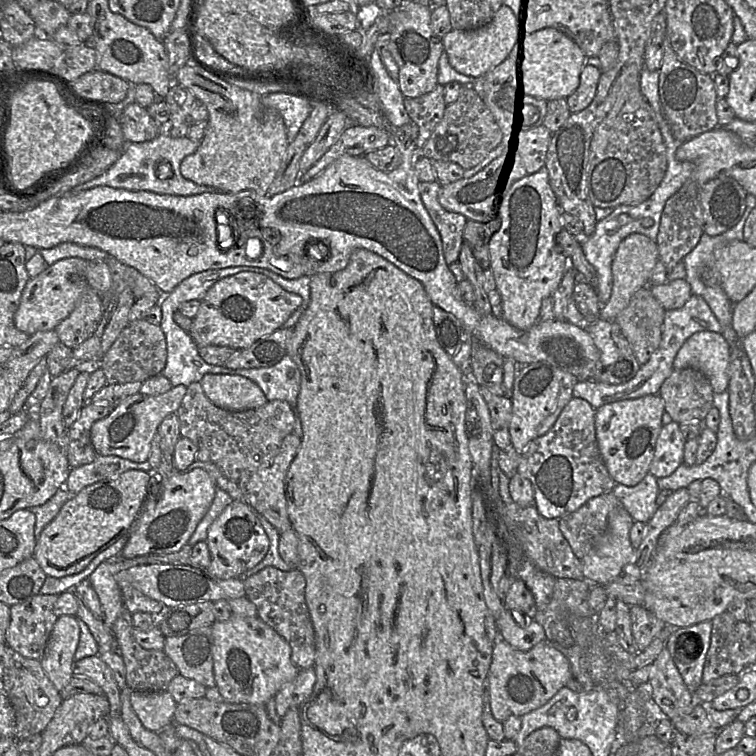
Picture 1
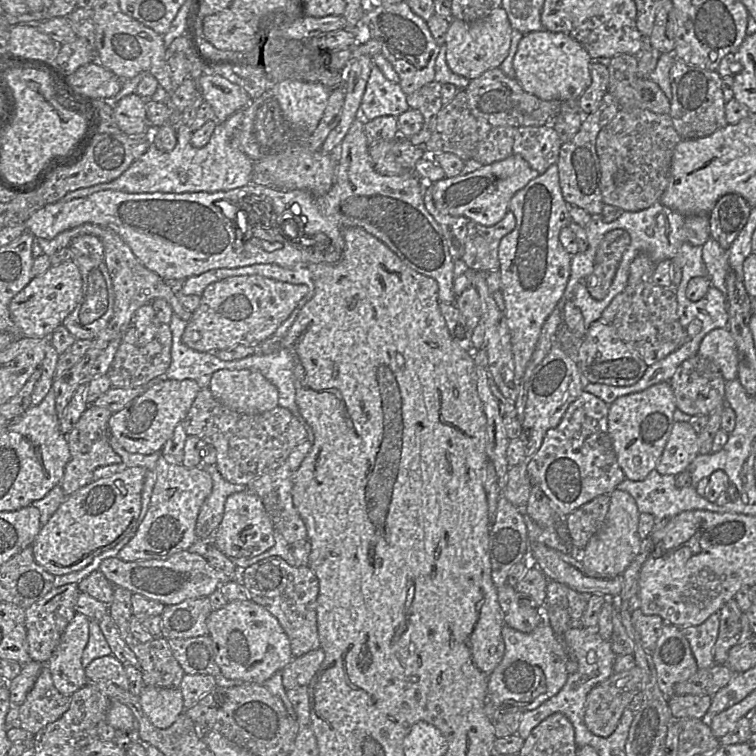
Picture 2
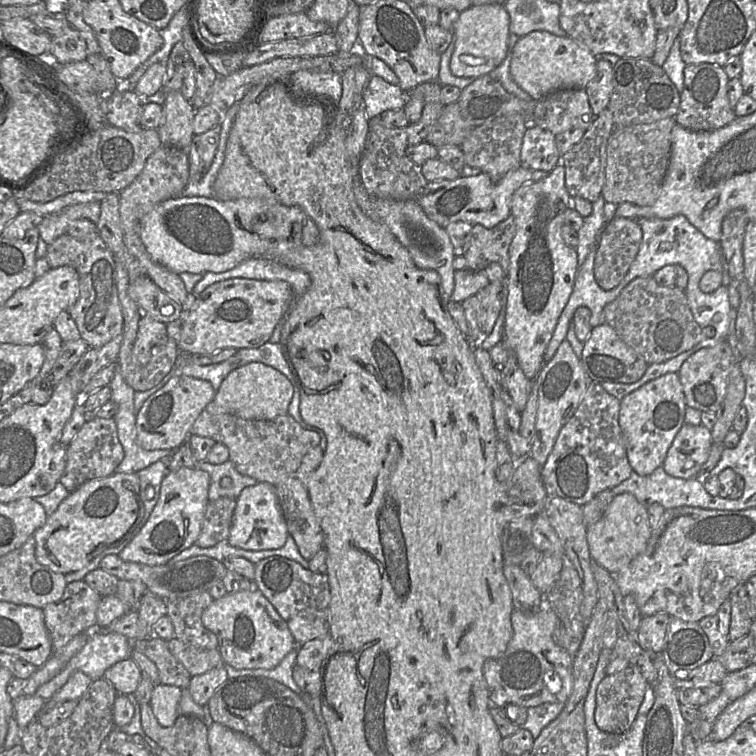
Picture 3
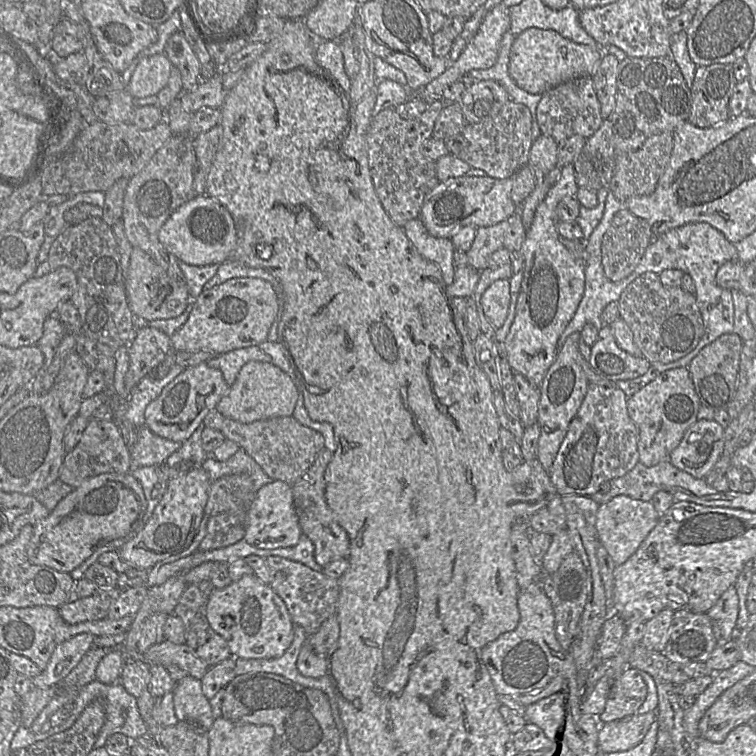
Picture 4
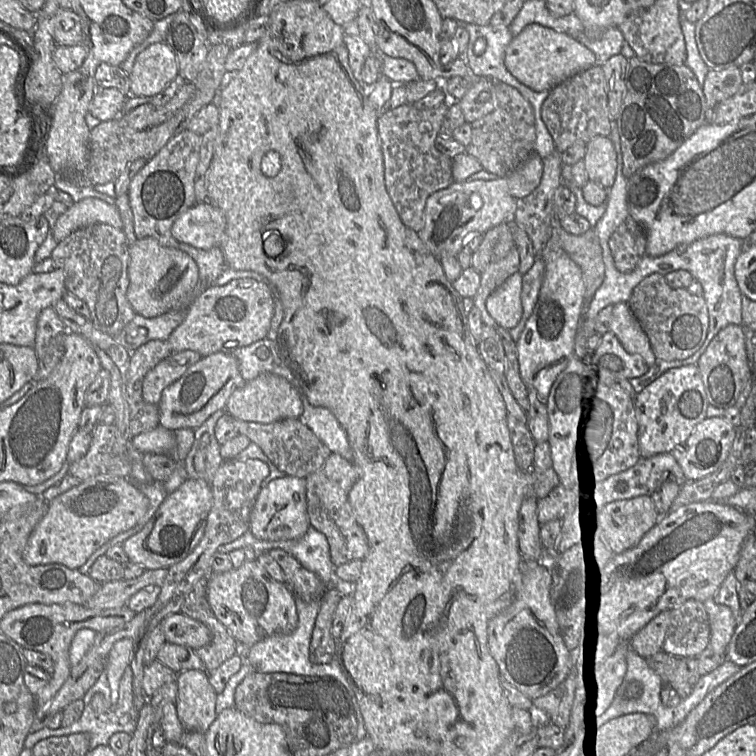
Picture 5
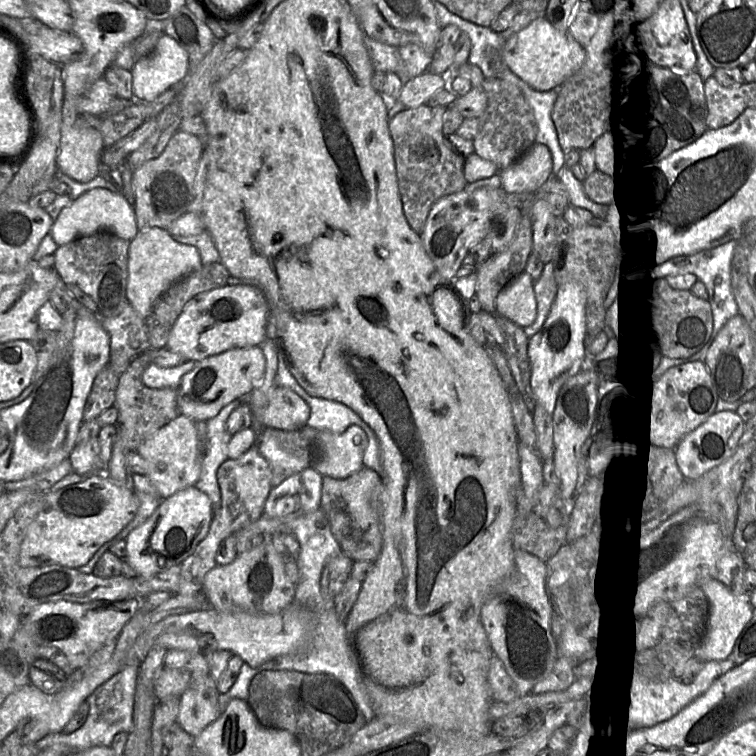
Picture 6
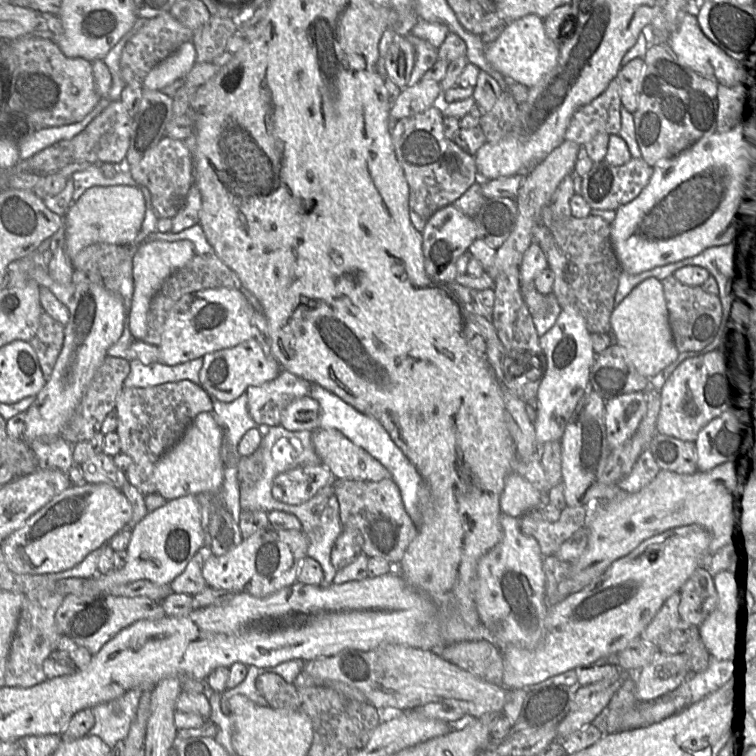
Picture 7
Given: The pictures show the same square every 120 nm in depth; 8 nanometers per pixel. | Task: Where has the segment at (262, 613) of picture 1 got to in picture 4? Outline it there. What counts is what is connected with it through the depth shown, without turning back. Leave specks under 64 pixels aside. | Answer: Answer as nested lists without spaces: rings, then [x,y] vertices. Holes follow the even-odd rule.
[[[268,556],[265,560],[270,571],[270,587],[285,603],[293,623],[301,626],[308,636],[315,634],[330,616],[336,615],[340,592],[336,579],[280,556]]]

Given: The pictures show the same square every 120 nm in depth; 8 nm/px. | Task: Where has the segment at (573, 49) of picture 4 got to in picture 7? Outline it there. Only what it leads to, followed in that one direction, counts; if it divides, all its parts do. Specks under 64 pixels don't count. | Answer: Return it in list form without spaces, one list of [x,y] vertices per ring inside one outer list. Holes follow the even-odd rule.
[[[530,14],[506,22],[500,36],[492,43],[485,45],[485,58],[503,76],[510,77],[530,89],[557,65],[559,46],[547,36],[544,19]]]

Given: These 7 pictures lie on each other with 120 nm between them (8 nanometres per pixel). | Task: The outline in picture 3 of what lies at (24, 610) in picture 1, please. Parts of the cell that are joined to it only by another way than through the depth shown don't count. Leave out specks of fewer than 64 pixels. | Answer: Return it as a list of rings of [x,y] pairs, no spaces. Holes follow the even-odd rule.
[[[84,580],[68,583],[61,598],[43,608],[44,623],[53,651],[66,645],[79,633],[97,628],[96,612],[102,596]]]

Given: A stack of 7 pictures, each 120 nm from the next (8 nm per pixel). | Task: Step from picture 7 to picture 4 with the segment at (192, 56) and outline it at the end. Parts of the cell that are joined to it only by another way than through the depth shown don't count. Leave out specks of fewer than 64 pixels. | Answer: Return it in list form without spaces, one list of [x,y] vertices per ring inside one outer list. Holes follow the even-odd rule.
[[[165,53],[143,57],[125,89],[133,98],[157,95],[166,86],[172,66]]]

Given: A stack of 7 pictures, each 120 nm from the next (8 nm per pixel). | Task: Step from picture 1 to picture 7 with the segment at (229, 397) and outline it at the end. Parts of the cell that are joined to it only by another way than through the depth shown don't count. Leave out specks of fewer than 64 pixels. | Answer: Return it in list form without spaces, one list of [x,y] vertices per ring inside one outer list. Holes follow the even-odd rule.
[[[310,397],[292,401],[282,412],[280,426],[288,431],[313,431],[320,428],[319,403]]]

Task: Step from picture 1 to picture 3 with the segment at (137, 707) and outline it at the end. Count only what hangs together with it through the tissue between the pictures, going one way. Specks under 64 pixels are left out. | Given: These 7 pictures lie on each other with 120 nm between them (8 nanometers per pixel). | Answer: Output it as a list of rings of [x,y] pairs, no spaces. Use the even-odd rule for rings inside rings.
[[[157,684],[154,686],[149,705],[159,724],[170,727],[179,716],[182,689],[177,686]]]

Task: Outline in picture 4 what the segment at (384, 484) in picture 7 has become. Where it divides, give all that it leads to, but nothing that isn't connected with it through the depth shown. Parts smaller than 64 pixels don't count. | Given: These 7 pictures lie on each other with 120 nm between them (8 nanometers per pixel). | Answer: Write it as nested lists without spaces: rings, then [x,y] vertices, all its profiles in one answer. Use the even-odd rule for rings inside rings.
[[[324,447],[308,471],[291,485],[294,507],[302,534],[306,535],[314,544],[315,560],[322,567],[334,560],[347,559],[350,553],[349,536],[337,521],[325,496],[325,471],[333,455],[332,451]]]

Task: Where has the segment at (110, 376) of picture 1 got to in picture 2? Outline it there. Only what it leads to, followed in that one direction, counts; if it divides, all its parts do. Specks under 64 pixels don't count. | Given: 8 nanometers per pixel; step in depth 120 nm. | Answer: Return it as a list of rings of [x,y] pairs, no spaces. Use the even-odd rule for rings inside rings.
[[[160,324],[154,338],[145,346],[137,345],[137,331],[132,325],[122,336],[114,360],[107,373],[112,387],[135,388],[144,385],[153,378],[164,375],[171,363],[172,332],[168,324]]]

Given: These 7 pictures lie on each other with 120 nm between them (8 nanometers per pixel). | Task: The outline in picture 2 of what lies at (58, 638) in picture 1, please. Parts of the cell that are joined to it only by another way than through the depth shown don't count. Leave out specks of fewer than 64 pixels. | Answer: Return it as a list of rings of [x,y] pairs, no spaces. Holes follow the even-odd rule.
[[[76,613],[45,663],[56,689],[65,696],[72,696],[88,681],[81,661],[89,639],[89,621],[87,616]]]

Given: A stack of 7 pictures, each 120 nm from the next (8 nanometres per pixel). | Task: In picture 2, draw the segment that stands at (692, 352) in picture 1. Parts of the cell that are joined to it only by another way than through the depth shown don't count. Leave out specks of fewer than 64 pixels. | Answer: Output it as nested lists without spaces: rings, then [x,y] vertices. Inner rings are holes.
[[[728,328],[709,332],[702,339],[697,355],[714,362],[726,382],[737,378],[737,351]]]

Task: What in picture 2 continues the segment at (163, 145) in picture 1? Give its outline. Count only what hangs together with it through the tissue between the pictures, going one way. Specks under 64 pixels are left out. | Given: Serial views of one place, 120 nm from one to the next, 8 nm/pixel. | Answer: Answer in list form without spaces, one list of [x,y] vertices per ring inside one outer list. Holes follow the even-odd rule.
[[[244,107],[241,110],[236,111],[234,114],[232,114],[225,121],[218,122],[216,128],[213,131],[213,134],[212,134],[209,142],[207,143],[207,145],[205,145],[202,148],[195,148],[194,146],[192,146],[191,141],[190,141],[192,131],[190,130],[190,128],[188,126],[185,126],[185,125],[179,125],[178,126],[177,131],[176,131],[176,133],[177,133],[177,144],[176,144],[175,148],[170,152],[162,152],[159,149],[157,149],[156,146],[152,143],[152,138],[151,138],[151,144],[150,144],[148,150],[140,158],[138,158],[120,177],[118,177],[117,179],[115,179],[115,180],[113,180],[111,182],[97,184],[97,185],[94,185],[94,186],[91,186],[91,187],[88,187],[88,188],[82,188],[82,189],[78,189],[78,190],[69,192],[60,201],[67,202],[67,201],[70,201],[70,200],[73,200],[73,199],[84,198],[84,197],[87,197],[87,196],[93,194],[93,193],[103,191],[103,190],[115,190],[115,191],[120,191],[120,192],[125,192],[125,193],[156,193],[156,192],[160,192],[160,193],[181,194],[181,193],[187,193],[187,192],[214,193],[214,192],[219,192],[219,191],[229,191],[229,190],[233,190],[233,189],[236,189],[236,188],[246,186],[246,185],[252,183],[251,181],[252,181],[253,162],[242,151],[241,148],[233,147],[233,134],[235,132],[235,129],[242,123],[245,109],[246,109],[246,107]]]

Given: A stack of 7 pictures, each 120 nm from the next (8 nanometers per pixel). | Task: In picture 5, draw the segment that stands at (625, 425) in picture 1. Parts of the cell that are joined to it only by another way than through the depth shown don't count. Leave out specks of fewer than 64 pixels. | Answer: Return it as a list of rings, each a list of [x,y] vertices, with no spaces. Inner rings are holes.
[[[696,363],[672,368],[664,372],[634,397],[638,421],[640,457],[671,452],[686,441],[695,426],[707,415],[709,401]]]

